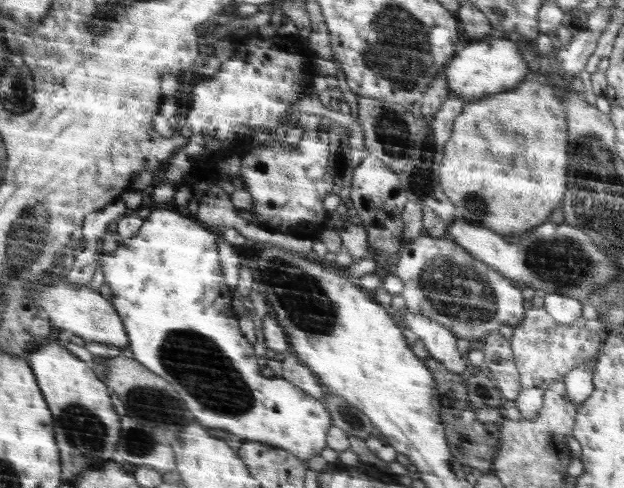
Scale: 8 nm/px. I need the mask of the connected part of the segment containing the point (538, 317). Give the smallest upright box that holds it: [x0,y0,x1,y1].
[510,303,602,418]

